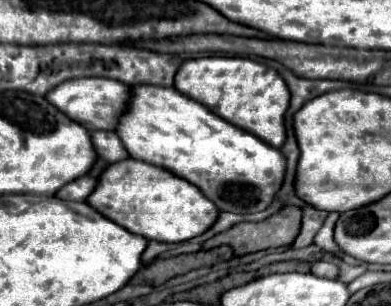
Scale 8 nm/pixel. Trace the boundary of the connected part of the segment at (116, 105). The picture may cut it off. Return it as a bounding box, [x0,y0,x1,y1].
[46,78,130,130]

